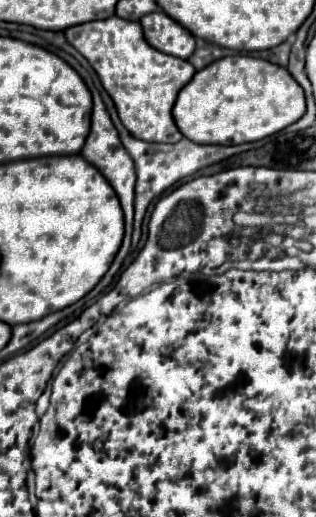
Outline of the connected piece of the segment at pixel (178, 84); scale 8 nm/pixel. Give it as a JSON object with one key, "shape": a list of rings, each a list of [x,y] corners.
{"shape":[[[118,16],[78,24],[66,30],[68,42],[92,64],[102,86],[112,96],[122,124],[142,140],[176,142],[182,138],[172,118],[172,108],[178,92],[194,76],[194,66],[188,60],[164,54],[152,48],[138,22],[122,20]]]}

